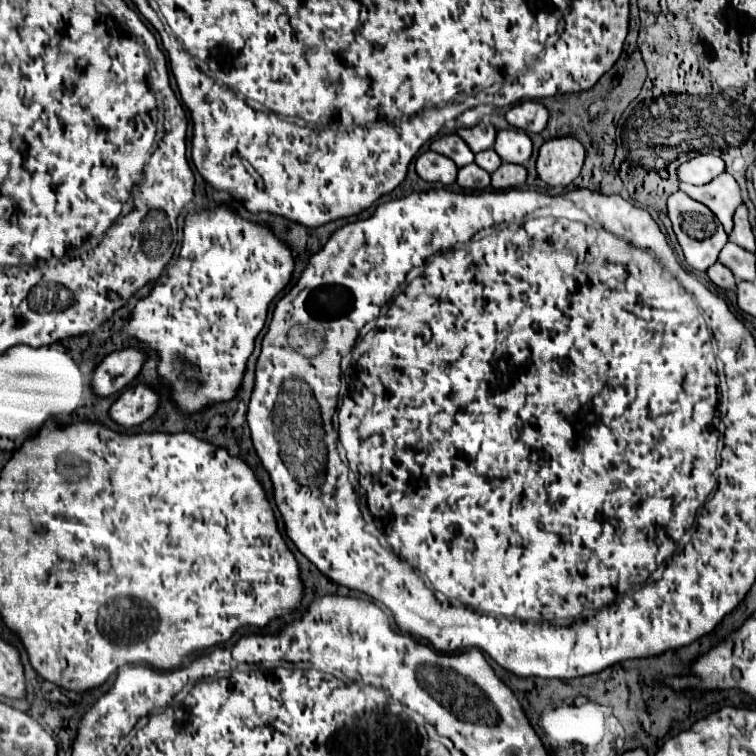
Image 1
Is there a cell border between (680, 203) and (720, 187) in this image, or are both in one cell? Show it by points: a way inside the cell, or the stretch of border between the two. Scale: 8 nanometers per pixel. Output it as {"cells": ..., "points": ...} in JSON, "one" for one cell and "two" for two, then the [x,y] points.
{"cells":"two","points":[[679,190],[682,190],[692,199],[706,205],[710,211],[713,211],[728,234]]}

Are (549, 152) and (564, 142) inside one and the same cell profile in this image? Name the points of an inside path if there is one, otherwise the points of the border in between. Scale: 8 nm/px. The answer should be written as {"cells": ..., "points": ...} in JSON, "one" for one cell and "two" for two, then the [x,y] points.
{"cells":"one","points":[[557,148]]}

